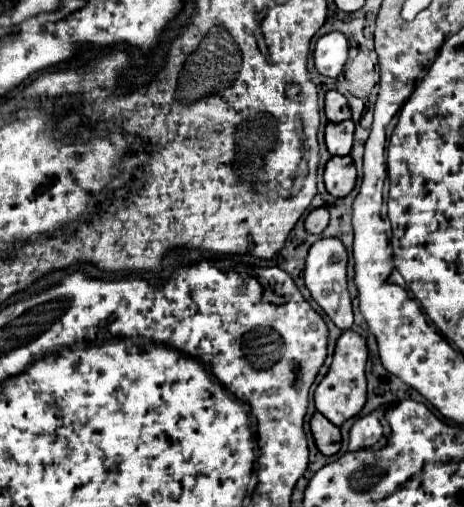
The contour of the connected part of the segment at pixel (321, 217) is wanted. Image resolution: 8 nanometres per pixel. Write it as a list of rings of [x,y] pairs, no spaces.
[[[319,207],[319,209],[313,209],[307,219],[305,219],[305,229],[307,233],[321,233],[325,227],[329,225],[329,211],[325,207]]]

